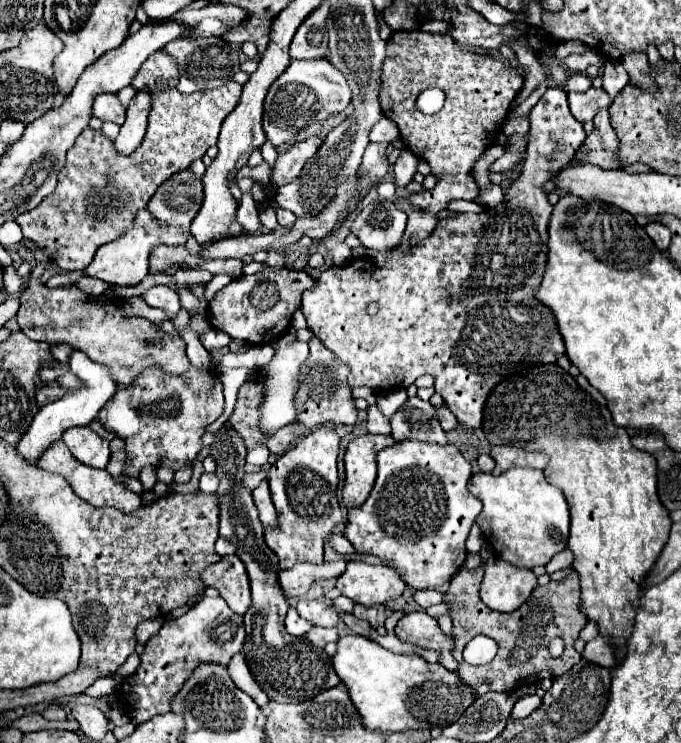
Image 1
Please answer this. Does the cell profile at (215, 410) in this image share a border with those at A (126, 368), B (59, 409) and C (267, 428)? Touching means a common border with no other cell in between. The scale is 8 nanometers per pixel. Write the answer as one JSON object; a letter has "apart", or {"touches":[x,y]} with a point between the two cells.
{"A":{"touches":[160,369]},"B":{"touches":[106,402]},"C":"apart"}

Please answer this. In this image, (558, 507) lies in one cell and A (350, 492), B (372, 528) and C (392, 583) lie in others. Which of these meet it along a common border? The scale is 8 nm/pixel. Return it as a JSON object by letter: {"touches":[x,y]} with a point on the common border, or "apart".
{"A":"apart","B":{"touches":[475,496]},"C":"apart"}

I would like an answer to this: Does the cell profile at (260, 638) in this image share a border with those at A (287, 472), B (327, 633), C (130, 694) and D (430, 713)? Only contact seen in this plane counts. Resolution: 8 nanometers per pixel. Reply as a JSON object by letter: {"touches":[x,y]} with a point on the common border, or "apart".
{"A":{"touches":[270,548]},"B":{"touches":[312,643]},"C":{"touches":[245,633]},"D":{"touches":[335,669]}}

